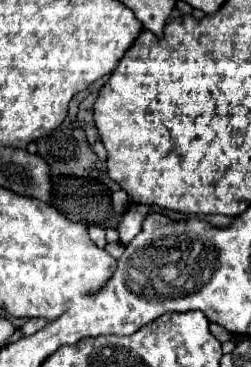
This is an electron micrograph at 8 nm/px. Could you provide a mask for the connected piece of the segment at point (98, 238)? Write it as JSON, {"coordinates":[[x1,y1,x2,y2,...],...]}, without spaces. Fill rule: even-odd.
{"coordinates":[[89,226,87,230,89,230,89,238,93,240,93,244,99,246,99,248,105,248,105,244,107,244,107,240,105,240,105,230,103,230,101,226]]}

